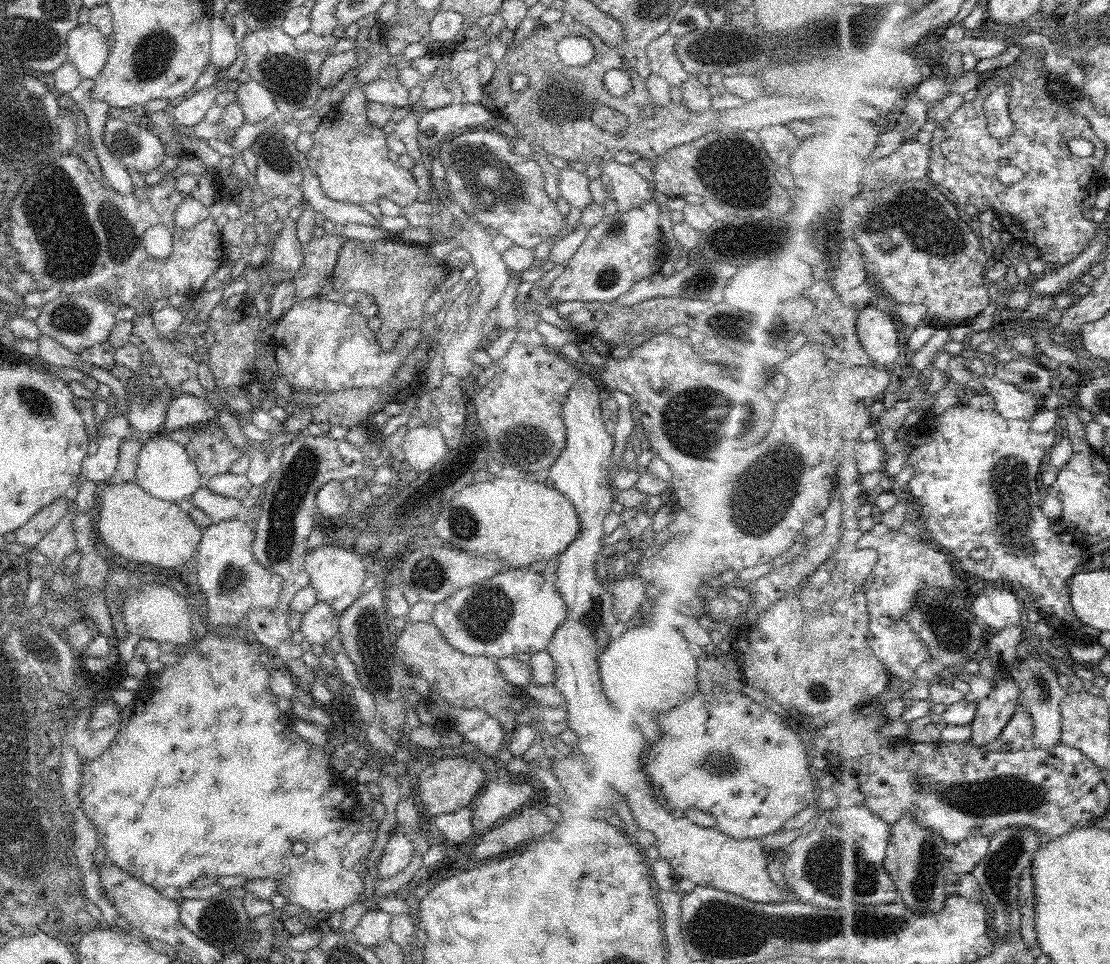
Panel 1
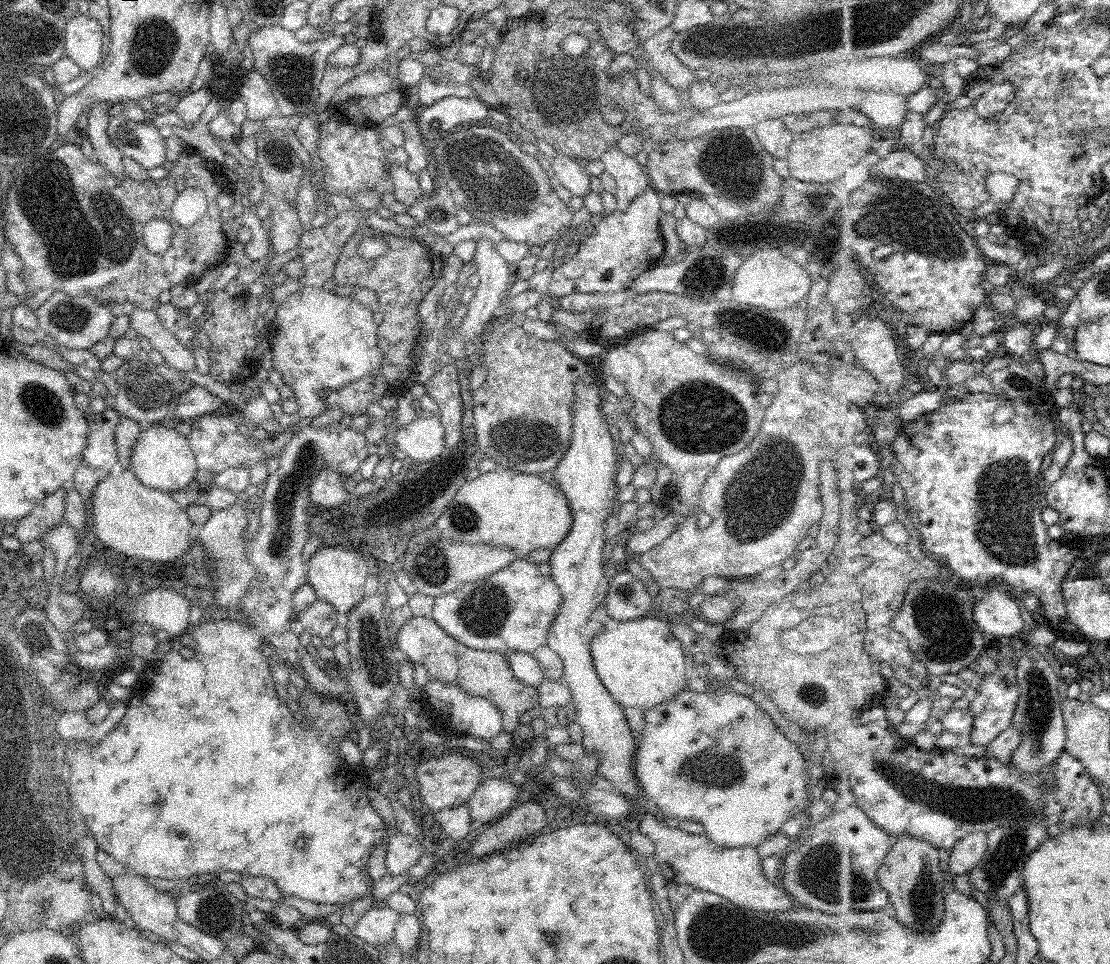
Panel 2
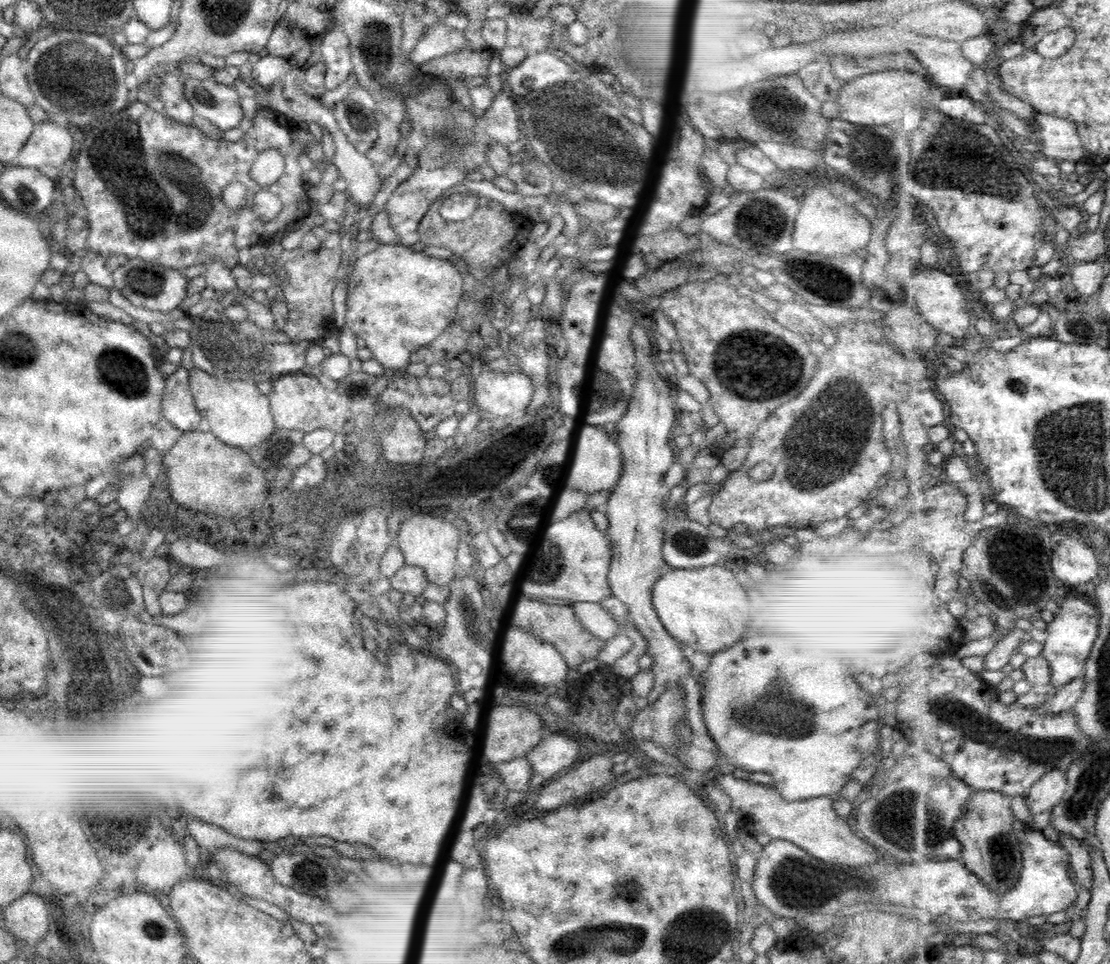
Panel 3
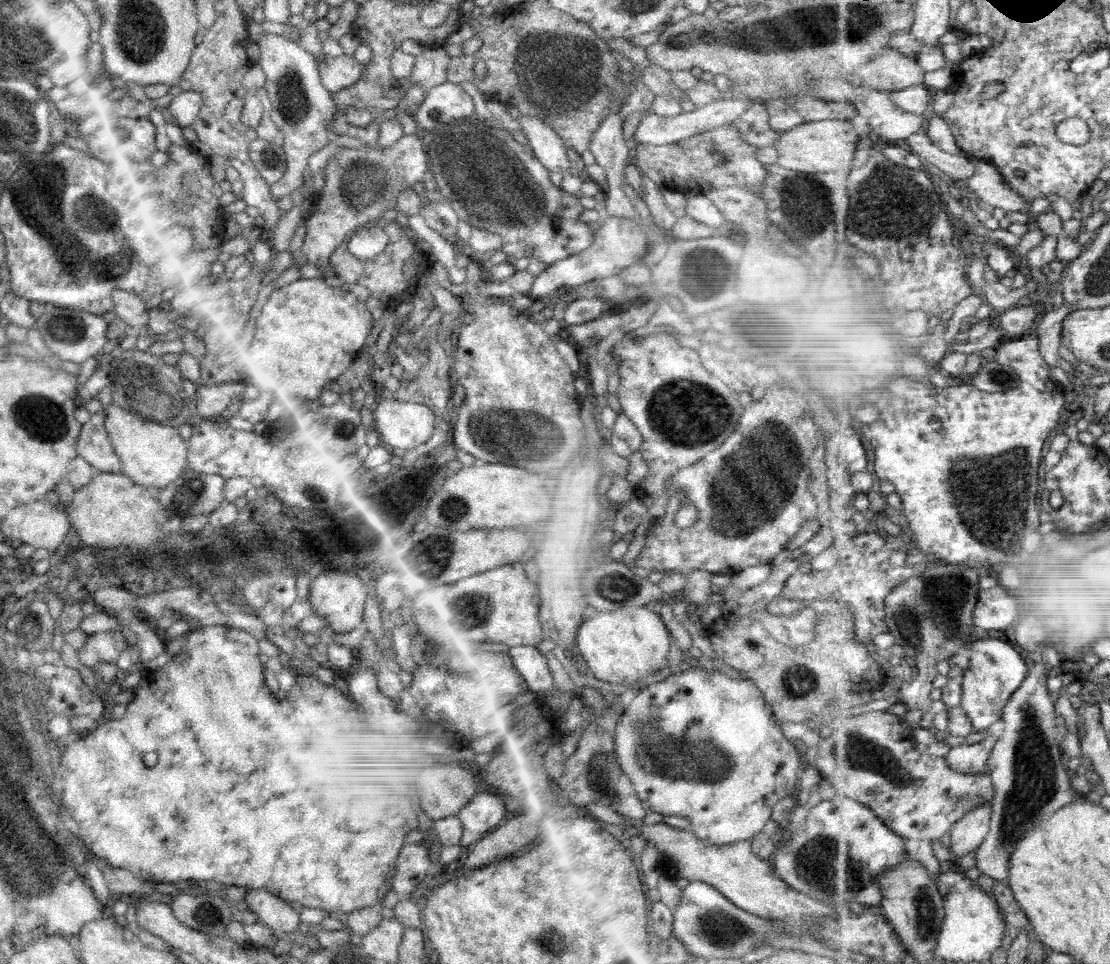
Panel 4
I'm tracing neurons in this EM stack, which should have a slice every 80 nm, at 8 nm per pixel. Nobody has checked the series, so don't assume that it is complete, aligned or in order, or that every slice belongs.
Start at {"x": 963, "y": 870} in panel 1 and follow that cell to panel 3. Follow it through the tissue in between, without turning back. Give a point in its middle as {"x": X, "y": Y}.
{"x": 1046, "y": 795}

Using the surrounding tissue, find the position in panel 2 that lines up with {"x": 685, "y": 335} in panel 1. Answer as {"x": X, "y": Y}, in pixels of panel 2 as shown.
{"x": 687, "y": 329}

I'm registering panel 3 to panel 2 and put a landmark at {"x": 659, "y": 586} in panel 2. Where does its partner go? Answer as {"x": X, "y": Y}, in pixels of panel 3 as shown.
{"x": 725, "y": 535}

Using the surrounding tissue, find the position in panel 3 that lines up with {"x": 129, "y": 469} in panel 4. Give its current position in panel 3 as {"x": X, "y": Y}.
{"x": 208, "y": 424}

